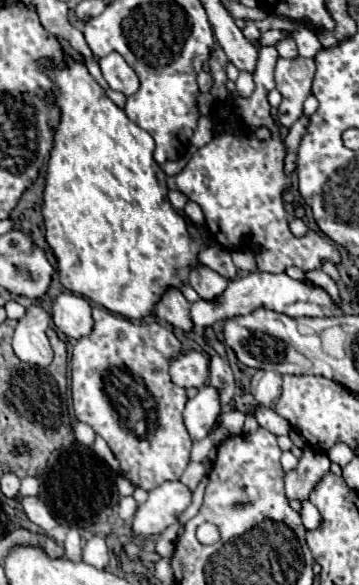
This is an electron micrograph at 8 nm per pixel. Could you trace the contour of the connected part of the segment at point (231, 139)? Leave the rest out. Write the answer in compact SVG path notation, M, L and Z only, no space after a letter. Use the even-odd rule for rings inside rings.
M263 46L259 50L257 66L253 72L255 90L249 98L237 96L237 92L229 94L231 102L223 102L221 108L213 108L219 122L225 122L225 130L217 132L215 138L199 148L189 164L175 176L167 178L169 190L179 190L201 206L209 232L217 240L217 244L227 246L229 250L251 250L255 256L257 270L261 272L285 272L289 266L297 266L301 270L321 270L323 260L331 264L341 262L339 248L325 238L321 232L309 228L305 236L293 236L289 230L289 216L285 210L283 194L291 190L291 176L285 174L285 146L279 132L279 126L269 114L267 94L269 88L275 88L273 70L277 64L277 50L271 46ZM227 122L237 122L237 130L229 130ZM257 128L269 128L271 138L259 140L255 138Z

